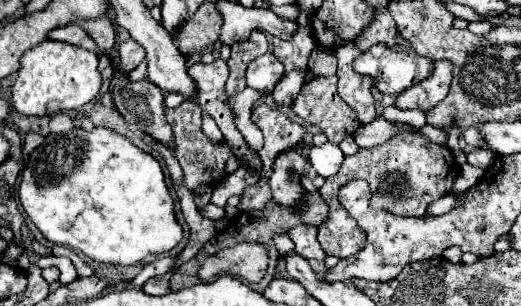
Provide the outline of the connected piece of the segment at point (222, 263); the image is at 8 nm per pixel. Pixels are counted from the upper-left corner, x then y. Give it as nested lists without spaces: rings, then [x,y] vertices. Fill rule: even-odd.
[[[237,243],[229,249],[207,257],[199,267],[199,279],[207,281],[221,273],[241,277],[249,283],[259,283],[267,271],[267,249],[261,243]]]

